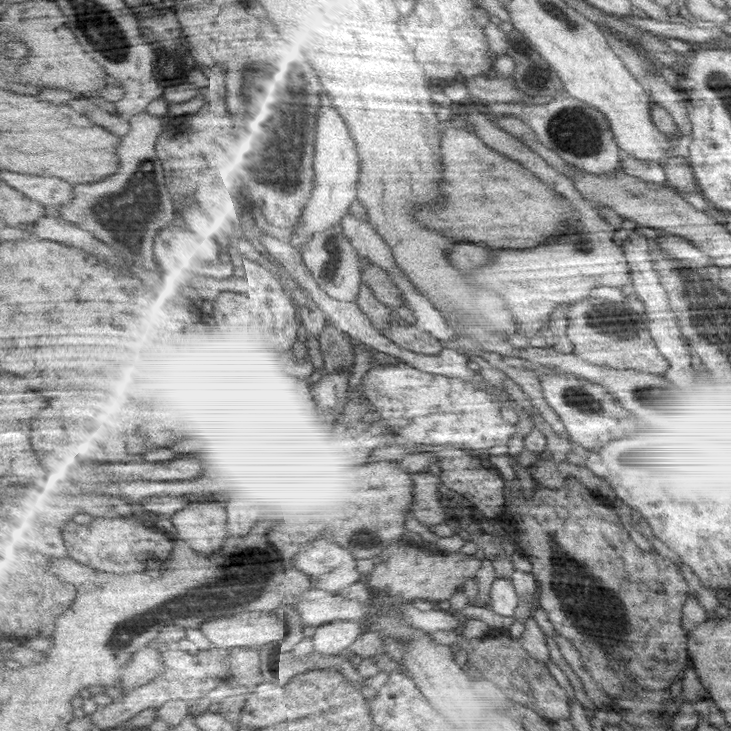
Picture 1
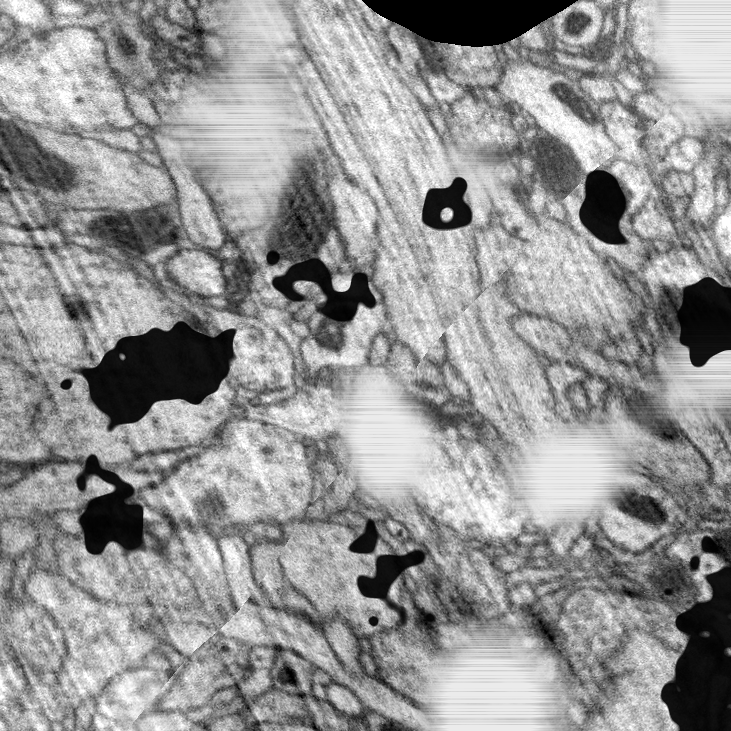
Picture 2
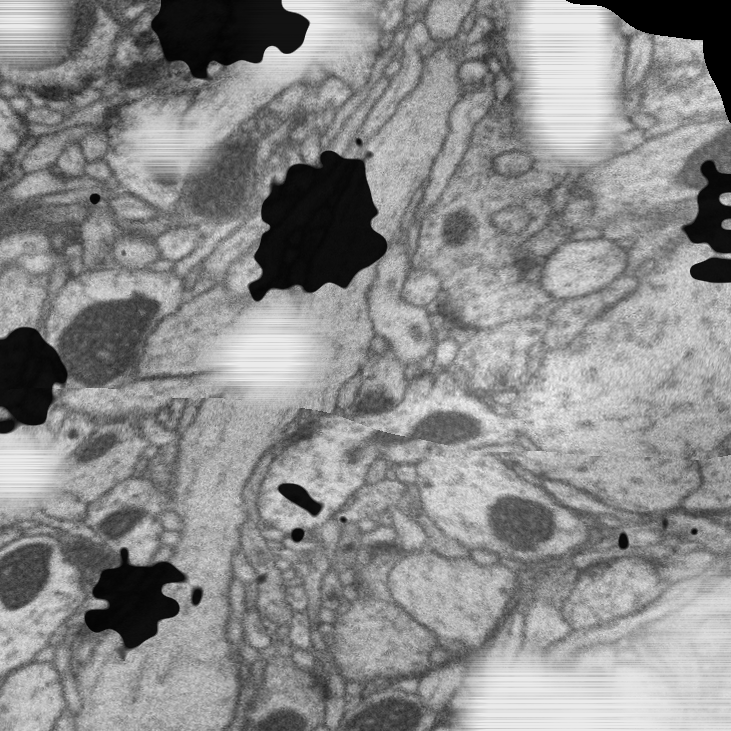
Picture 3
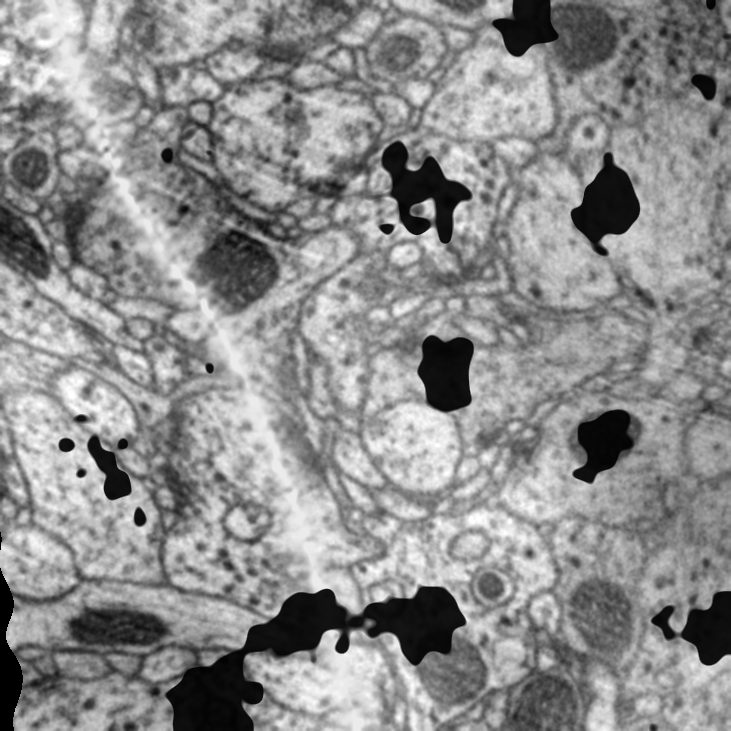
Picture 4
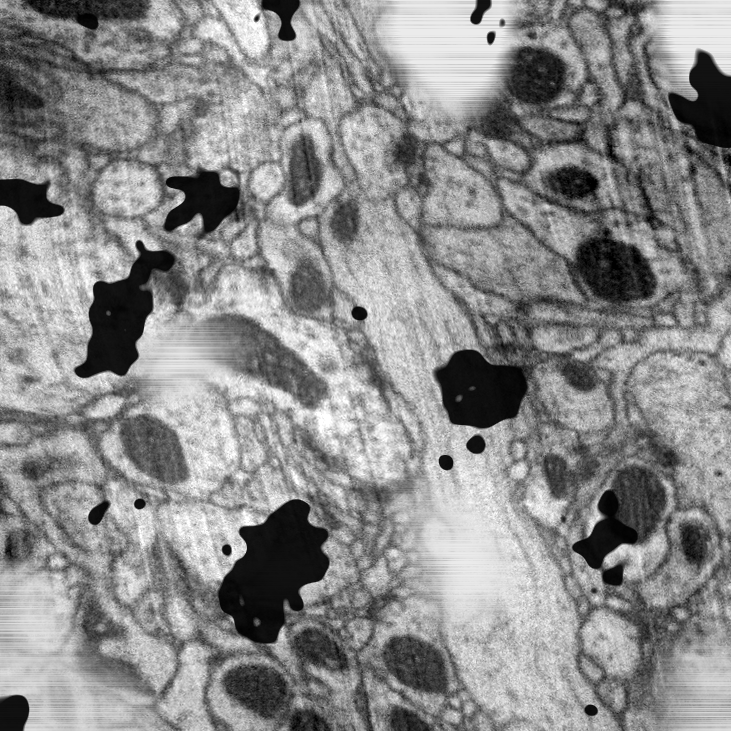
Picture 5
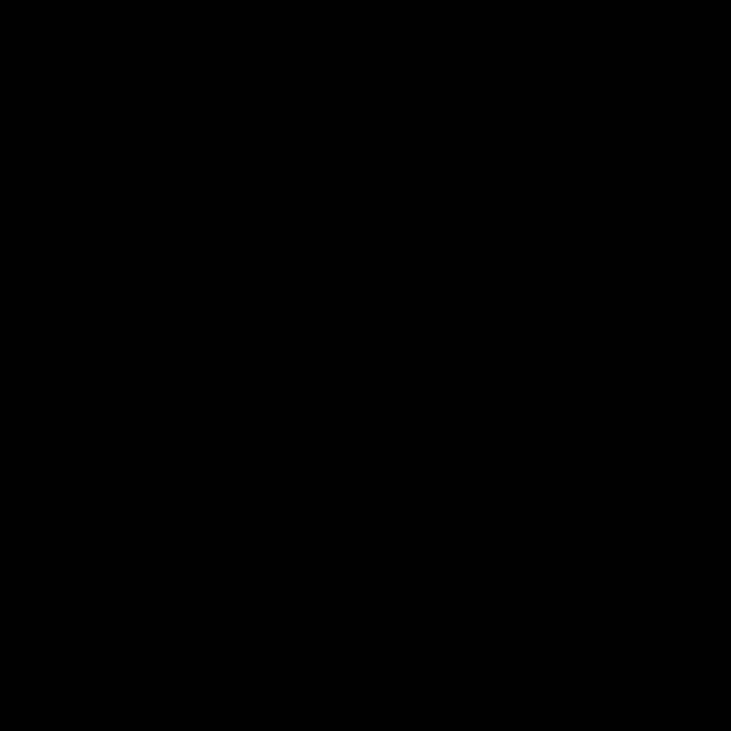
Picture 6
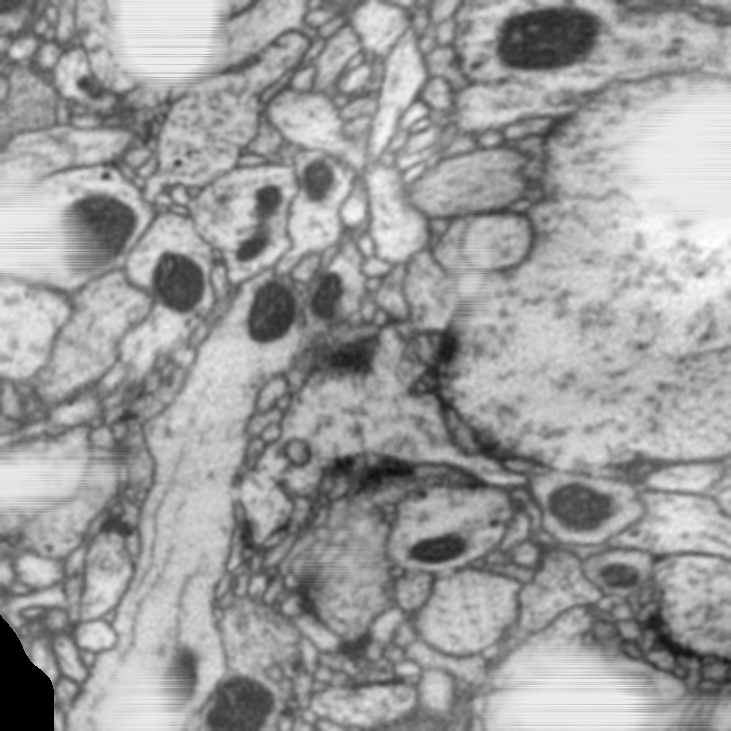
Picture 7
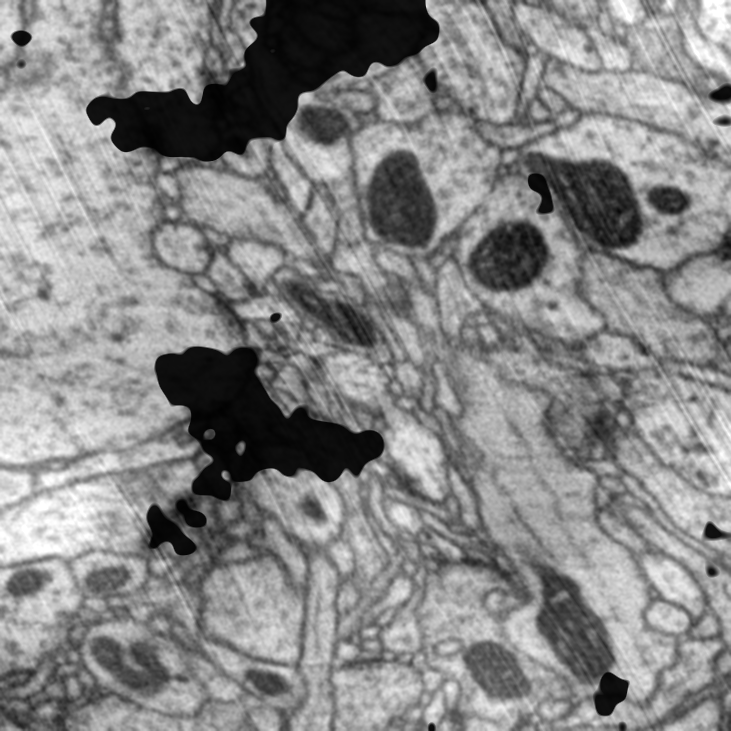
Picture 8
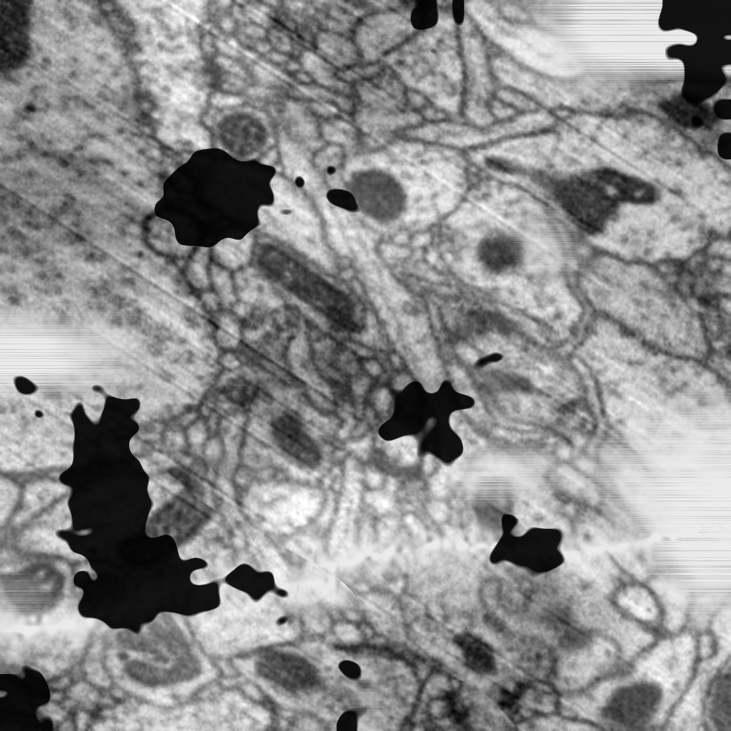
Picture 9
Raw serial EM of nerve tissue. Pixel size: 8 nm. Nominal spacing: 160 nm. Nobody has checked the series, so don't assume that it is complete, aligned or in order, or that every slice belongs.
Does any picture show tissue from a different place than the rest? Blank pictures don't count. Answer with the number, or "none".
4

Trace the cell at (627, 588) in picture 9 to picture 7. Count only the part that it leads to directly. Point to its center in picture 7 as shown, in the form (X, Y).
(97, 635)

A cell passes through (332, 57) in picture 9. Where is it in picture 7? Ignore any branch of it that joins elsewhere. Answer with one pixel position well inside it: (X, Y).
(340, 49)

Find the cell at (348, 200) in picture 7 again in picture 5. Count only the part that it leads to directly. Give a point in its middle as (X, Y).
(269, 181)

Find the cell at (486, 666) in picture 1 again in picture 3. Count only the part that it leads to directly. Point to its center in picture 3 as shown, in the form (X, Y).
(291, 704)

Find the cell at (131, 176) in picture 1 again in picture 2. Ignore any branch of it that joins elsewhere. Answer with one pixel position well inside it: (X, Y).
(151, 237)

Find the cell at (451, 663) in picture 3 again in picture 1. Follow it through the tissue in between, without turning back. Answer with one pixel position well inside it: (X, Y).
(334, 569)

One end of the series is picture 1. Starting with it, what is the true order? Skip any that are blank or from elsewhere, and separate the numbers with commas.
1, 2, 3, 5, 7, 8, 9

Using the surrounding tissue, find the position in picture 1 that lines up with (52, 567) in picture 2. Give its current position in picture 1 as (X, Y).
(57, 547)

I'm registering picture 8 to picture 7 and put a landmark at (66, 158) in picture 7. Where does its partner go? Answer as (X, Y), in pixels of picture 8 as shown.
(629, 110)

